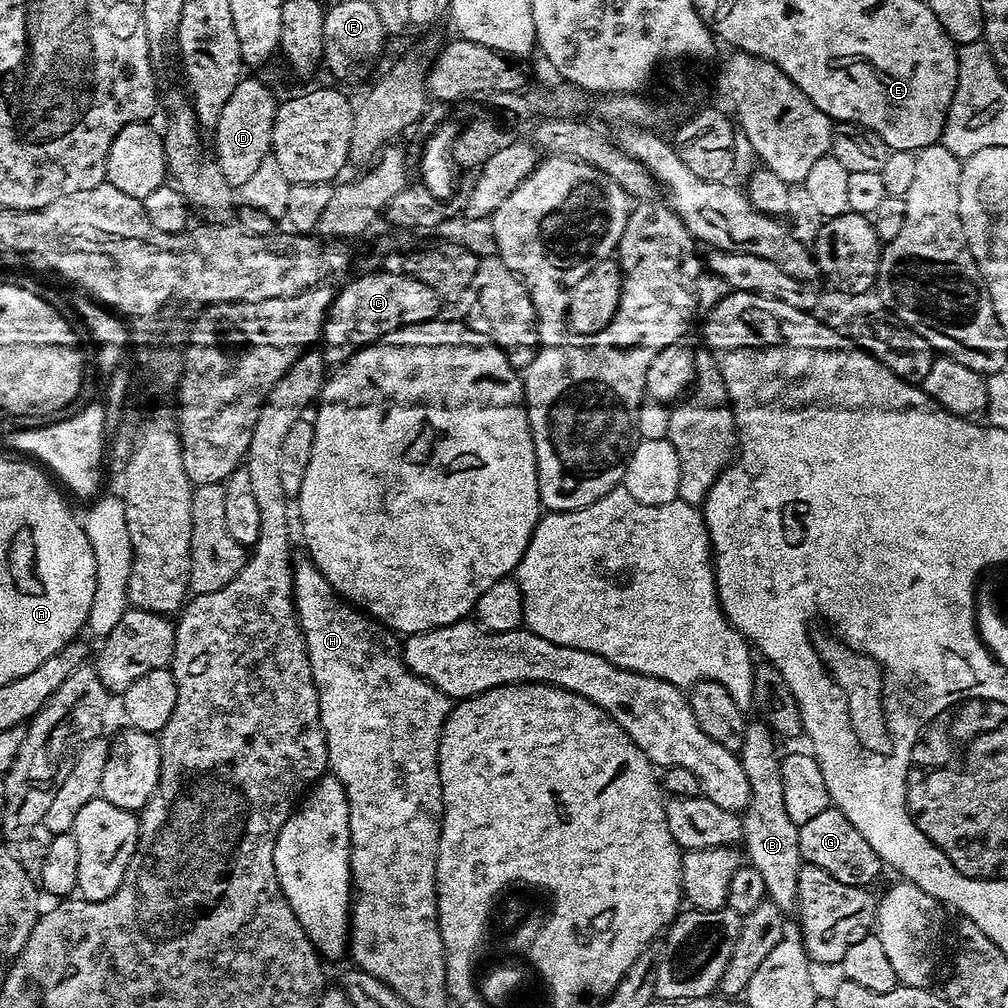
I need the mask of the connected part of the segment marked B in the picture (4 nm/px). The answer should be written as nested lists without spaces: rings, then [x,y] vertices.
[[[749,723],[748,729],[744,731],[744,741],[738,755],[742,770],[746,770],[746,778],[750,782],[750,802],[742,816],[742,848],[746,853],[747,863],[751,864],[754,870],[758,870],[758,874],[762,874],[766,881],[767,899],[775,902],[781,911],[788,914],[796,907],[798,874],[802,867],[798,846],[800,830],[790,818],[790,814],[786,814],[786,798],[782,798],[781,757],[776,756],[775,742],[777,743],[774,733],[767,723]]]

